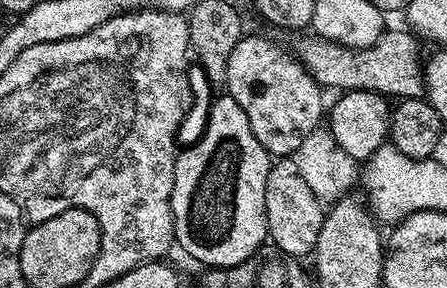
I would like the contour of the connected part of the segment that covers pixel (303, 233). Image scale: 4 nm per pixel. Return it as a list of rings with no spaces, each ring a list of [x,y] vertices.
[[[281,158],[272,163],[265,182],[265,208],[268,239],[276,249],[298,258],[314,251],[325,210],[322,202],[316,198],[299,174],[297,164],[292,158]]]

